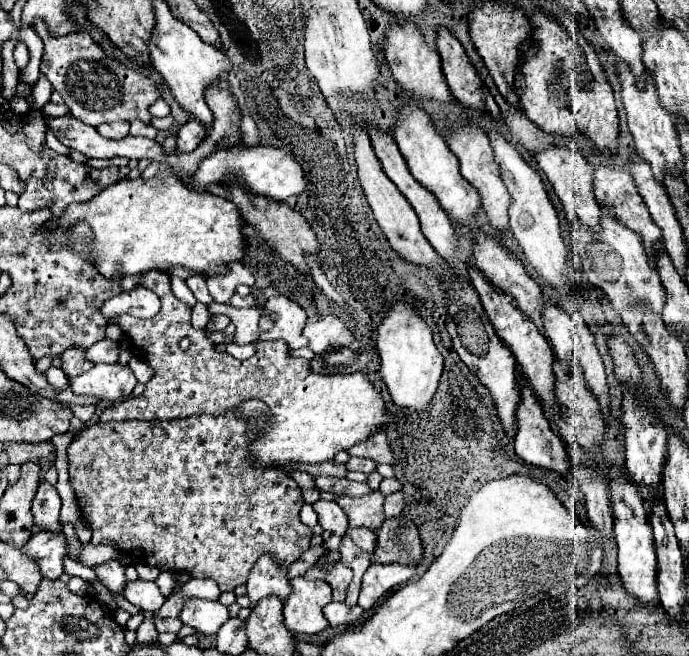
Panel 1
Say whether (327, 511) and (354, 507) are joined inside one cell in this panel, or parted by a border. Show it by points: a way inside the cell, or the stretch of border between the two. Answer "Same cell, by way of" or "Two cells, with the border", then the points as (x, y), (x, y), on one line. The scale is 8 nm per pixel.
Two cells, with the border (336, 501), (337, 504), (339, 504), (339, 506), (341, 506), (341, 508), (345, 511), (345, 514), (348, 518), (349, 527)

